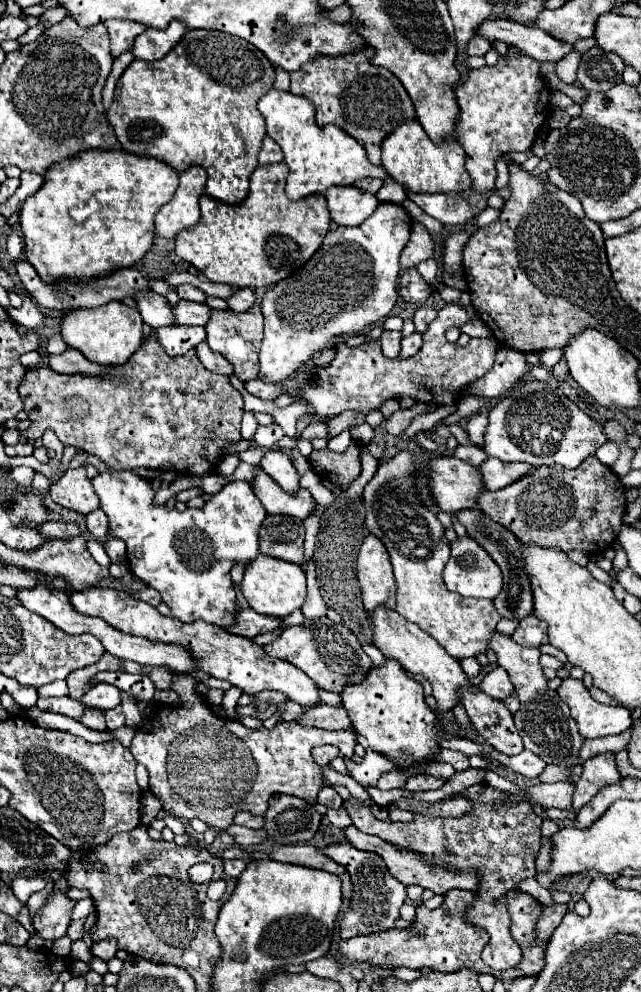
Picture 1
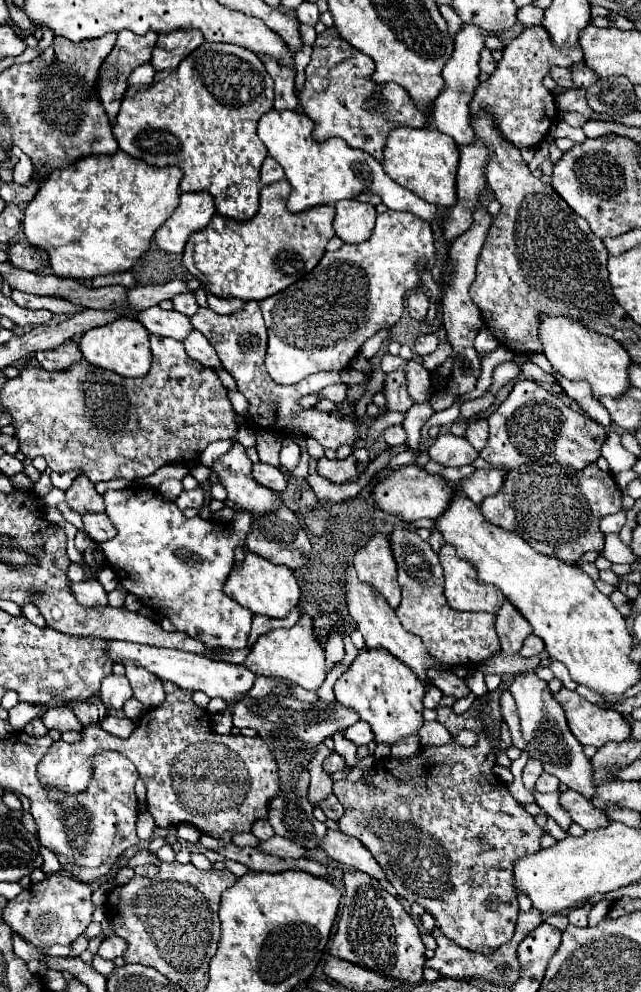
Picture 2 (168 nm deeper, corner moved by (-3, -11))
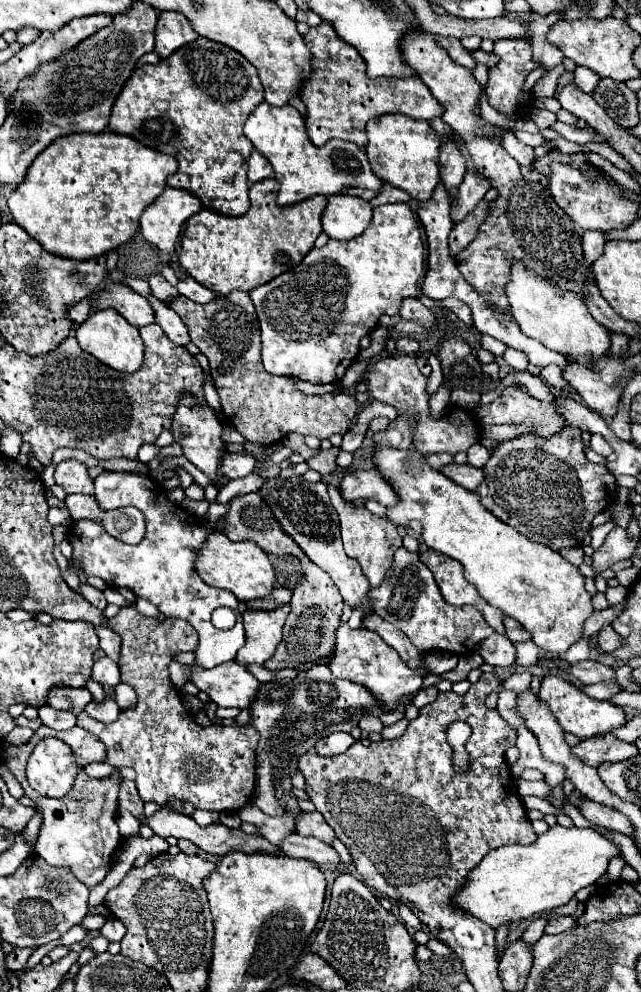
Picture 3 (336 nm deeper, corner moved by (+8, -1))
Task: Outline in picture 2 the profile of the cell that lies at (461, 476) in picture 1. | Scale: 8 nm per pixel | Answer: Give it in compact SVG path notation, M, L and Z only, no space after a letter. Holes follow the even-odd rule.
M407 465L407 467L399 467L391 475L379 479L371 491L371 497L381 511L395 515L401 521L415 521L415 519L423 519L423 517L437 519L447 509L453 493L455 493L453 485L443 481L441 475L433 477L417 465Z

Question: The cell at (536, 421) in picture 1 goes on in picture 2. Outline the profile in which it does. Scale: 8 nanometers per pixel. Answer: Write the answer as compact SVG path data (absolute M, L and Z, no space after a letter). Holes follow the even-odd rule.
M529 379L517 381L513 385L513 391L509 393L509 397L499 405L499 409L495 413L489 415L487 421L489 421L491 435L489 435L487 447L481 451L481 457L487 463L503 465L505 469L527 465L527 463L545 465L545 463L553 463L553 461L571 465L575 469L583 469L587 463L593 463L601 455L601 445L607 437L605 429L599 423L595 423L591 417L569 409L567 405L563 405L563 401L555 393L549 393L539 383L529 381Z

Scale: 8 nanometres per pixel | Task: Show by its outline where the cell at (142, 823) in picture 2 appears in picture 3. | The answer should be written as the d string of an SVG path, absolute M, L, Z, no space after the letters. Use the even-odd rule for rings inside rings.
M120 811L120 813L118 813L118 827L120 827L122 837L128 837L128 835L138 833L138 829L140 829L140 821L138 821L132 813L128 813L128 811Z

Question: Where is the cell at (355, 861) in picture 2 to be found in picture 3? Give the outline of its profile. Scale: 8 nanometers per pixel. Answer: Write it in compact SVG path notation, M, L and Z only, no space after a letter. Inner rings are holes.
M314 811L314 813L302 813L298 817L296 823L296 831L304 837L316 837L320 841L324 841L326 845L332 845L332 841L336 839L336 833L332 831L332 827L324 821L324 817Z

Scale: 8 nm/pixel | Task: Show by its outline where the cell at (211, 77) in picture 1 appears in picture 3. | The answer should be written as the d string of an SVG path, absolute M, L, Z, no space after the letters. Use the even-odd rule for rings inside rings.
M198 37L196 41L180 47L176 53L172 53L170 57L162 59L158 65L144 65L140 69L136 69L132 73L132 77L124 83L124 89L120 91L120 97L114 101L114 107L112 107L112 115L110 115L110 123L108 123L108 129L114 131L114 133L120 133L120 135L128 135L136 141L140 141L142 145L146 147L152 147L156 151L162 151L162 153L168 153L168 155L174 155L178 159L178 171L174 175L168 177L168 185L170 187L176 187L176 189L186 189L190 193L194 193L204 207L210 207L218 213L224 213L224 215L244 215L250 207L250 199L248 199L248 179L246 179L246 167L248 167L248 157L252 153L252 141L242 133L242 127L248 119L248 115L254 111L256 105L260 105L264 101L264 89L262 89L262 83L258 79L258 71L256 67L238 51L226 47L226 45L220 45L216 41L210 41L206 37Z

